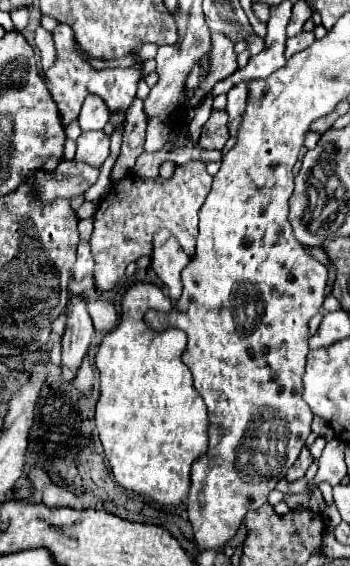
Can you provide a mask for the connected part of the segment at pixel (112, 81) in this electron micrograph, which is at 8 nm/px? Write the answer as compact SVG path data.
M58 25L54 29L54 43L56 43L56 51L58 51L58 59L56 63L44 73L46 77L46 87L48 93L52 95L52 99L58 105L58 113L60 113L60 121L64 127L68 127L72 121L78 119L80 107L84 103L84 99L88 95L98 95L104 99L104 103L108 105L108 109L112 113L124 113L130 103L136 97L136 87L140 81L140 65L134 67L126 67L126 69L104 69L104 71L96 71L80 53L78 53L78 43L74 39L74 33L68 25Z

